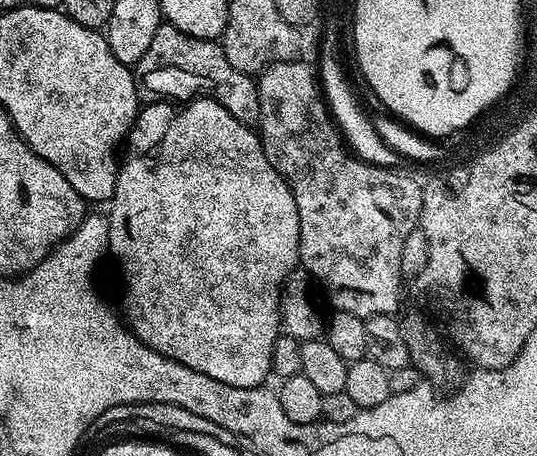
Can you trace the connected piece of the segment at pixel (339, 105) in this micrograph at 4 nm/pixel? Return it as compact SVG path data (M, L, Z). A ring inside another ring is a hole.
M326 22L324 24L323 43L321 45L321 67L319 63L319 82L321 85L322 95L325 96L326 106L329 108L330 115L334 119L334 124L341 132L346 146L356 155L357 158L364 160L366 163L375 164L379 167L398 166L401 156L397 151L391 149L389 145L376 133L375 127L362 109L360 99L357 98L356 92L352 88L352 82L337 59L337 41L341 38L337 28Z

